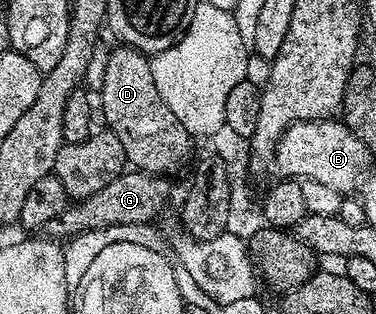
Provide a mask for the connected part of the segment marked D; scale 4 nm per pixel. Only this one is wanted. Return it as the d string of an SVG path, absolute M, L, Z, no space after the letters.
M116 46L115 52L107 55L103 84L97 88L99 103L103 106L106 130L112 131L125 149L128 164L136 172L171 177L187 163L191 155L192 132L181 122L177 113L165 105L157 85L153 81L151 61L136 47Z

